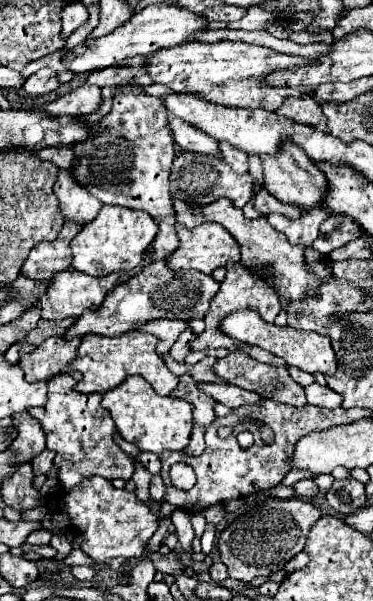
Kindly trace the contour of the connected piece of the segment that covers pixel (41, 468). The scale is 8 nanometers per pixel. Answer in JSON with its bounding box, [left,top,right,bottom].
[33,450,53,476]

